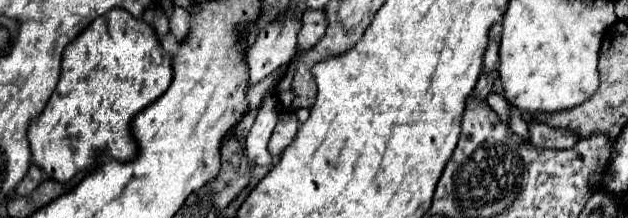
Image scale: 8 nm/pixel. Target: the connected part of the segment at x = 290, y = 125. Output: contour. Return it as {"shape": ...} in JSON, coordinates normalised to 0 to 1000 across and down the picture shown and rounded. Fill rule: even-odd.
{"shape":[[[465,509],[449,518],[449,537],[446,537],[446,555],[439,564],[436,610],[433,610],[433,628],[430,628],[427,693],[430,693],[436,720],[443,720],[443,711],[449,702],[449,683],[465,656],[471,601],[475,601],[475,546],[471,546],[471,528],[468,528]]]}

